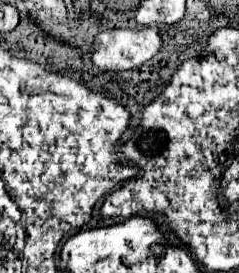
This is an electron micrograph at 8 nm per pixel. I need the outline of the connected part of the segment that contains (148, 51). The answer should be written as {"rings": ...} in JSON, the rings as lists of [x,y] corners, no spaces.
{"rings":[[[156,27],[102,31],[94,39],[92,63],[98,69],[108,71],[134,69],[152,59],[158,53],[160,43]]]}

